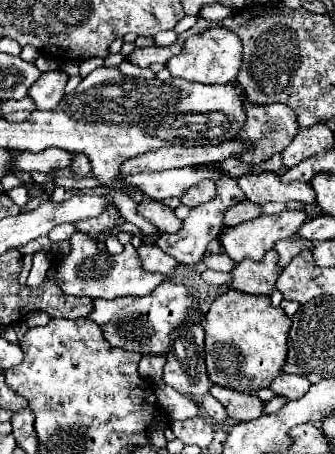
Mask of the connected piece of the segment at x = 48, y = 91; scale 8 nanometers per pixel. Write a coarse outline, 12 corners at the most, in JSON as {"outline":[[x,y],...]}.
{"outline":[[45,72],[29,96],[39,110],[53,110],[65,94],[69,76]]}

